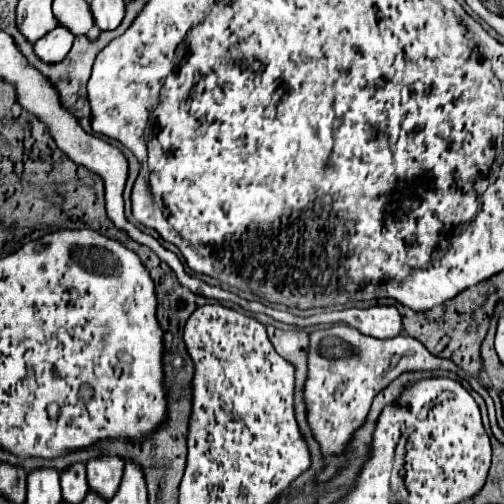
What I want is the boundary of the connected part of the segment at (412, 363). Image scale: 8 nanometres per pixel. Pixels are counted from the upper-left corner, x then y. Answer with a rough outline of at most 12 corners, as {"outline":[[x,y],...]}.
{"outline":[[310,332],[308,422],[334,476],[374,396],[404,372],[476,378],[420,340]]}

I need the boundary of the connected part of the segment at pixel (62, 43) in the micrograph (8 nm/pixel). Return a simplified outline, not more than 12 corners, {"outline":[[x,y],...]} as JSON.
{"outline":[[58,26],[36,40],[34,52],[46,62],[68,54],[74,34]]}

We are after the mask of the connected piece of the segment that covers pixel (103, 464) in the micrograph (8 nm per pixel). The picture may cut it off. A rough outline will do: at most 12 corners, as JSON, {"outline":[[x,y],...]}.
{"outline":[[120,456],[88,460],[88,484],[106,500],[118,490]]}

